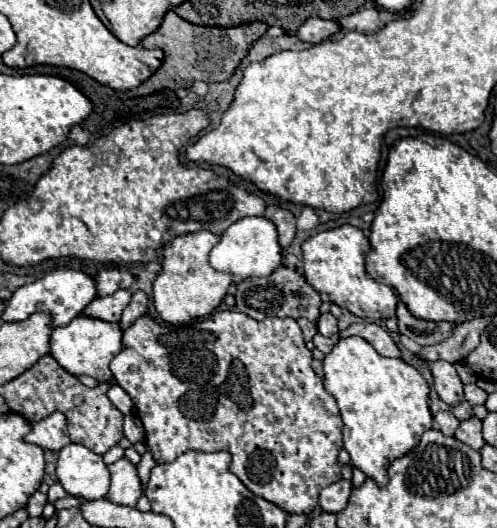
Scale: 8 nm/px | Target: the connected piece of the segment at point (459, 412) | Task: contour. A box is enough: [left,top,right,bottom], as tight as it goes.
[451,401,473,421]

